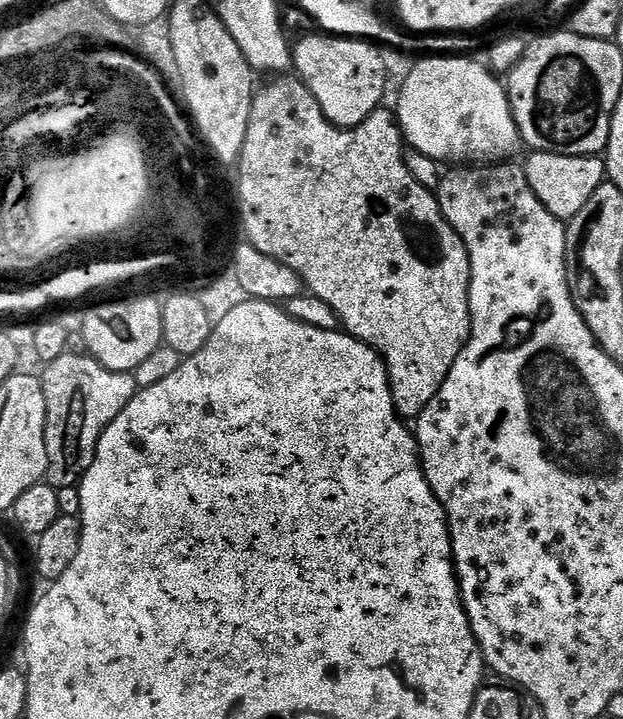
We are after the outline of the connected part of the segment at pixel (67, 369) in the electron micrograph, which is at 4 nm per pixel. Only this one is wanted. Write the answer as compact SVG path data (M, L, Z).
M70 351L54 358L54 362L43 365L39 377L42 394L46 396L46 480L55 489L74 488L90 466L106 426L110 426L110 422L114 422L114 418L118 418L118 414L122 414L122 410L126 410L126 406L135 398L138 391L136 378L131 372L115 372L102 366L93 356L79 356Z

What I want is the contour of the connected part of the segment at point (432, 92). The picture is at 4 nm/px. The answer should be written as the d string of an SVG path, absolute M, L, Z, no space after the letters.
M432 54L413 63L400 91L394 115L401 133L409 145L422 154L441 162L467 162L472 166L491 166L513 159L516 147L521 147L520 131L512 117L505 85L500 84L487 67L476 60L464 60L460 54Z

